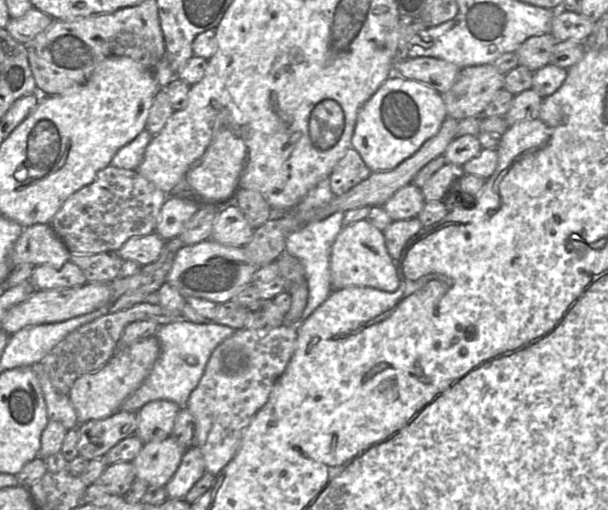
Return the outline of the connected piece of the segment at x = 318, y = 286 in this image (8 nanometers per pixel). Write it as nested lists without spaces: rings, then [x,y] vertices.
[[[336,212],[324,220],[311,222],[303,228],[292,232],[286,239],[285,252],[296,257],[304,266],[308,283],[308,299],[302,314],[302,319],[309,317],[321,304],[325,302],[329,294],[334,290],[331,284],[330,255],[332,245],[343,229],[345,212]]]

